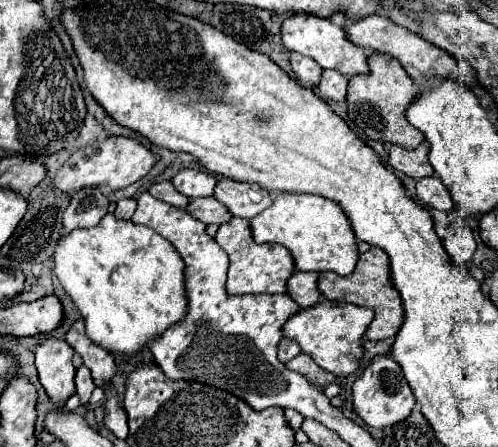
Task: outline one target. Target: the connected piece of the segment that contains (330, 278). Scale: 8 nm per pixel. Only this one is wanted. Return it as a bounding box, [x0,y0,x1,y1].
[318,247,402,341]

